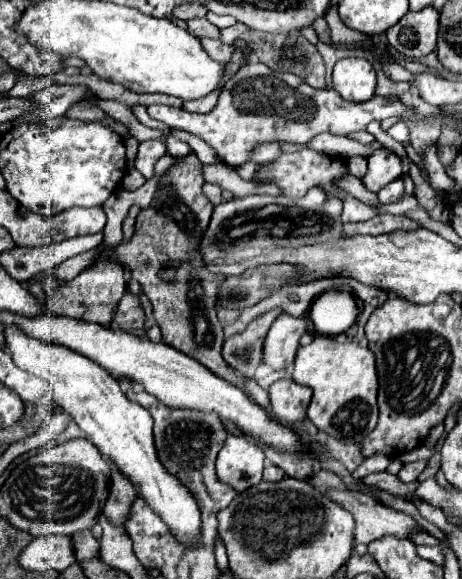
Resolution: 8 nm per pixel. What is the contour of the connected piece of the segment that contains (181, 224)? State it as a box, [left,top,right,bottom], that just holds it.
[110,152,246,392]

